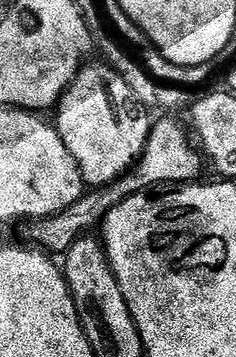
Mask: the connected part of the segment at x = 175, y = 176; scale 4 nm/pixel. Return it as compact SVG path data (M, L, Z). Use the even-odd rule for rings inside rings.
M159 120L153 123L148 144L144 153L136 161L136 166L121 176L114 184L109 184L99 190L88 190L88 193L69 202L66 210L56 212L52 216L41 216L31 221L28 236L35 247L49 254L63 254L74 246L82 237L99 229L104 223L104 215L118 202L126 197L155 188L162 184L190 184L201 179L200 164L202 156L190 135L189 129L184 128L176 120ZM96 228L96 229L92 229ZM57 252L57 253L56 253Z

